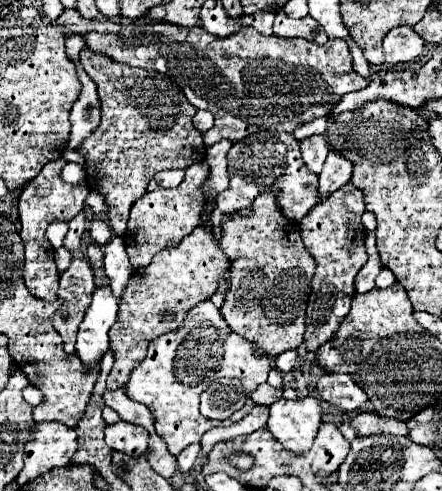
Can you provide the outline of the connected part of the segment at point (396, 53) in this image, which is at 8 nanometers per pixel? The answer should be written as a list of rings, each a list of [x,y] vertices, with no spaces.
[[[396,27],[384,37],[386,63],[412,63],[424,49],[422,37],[414,35],[412,27]]]

